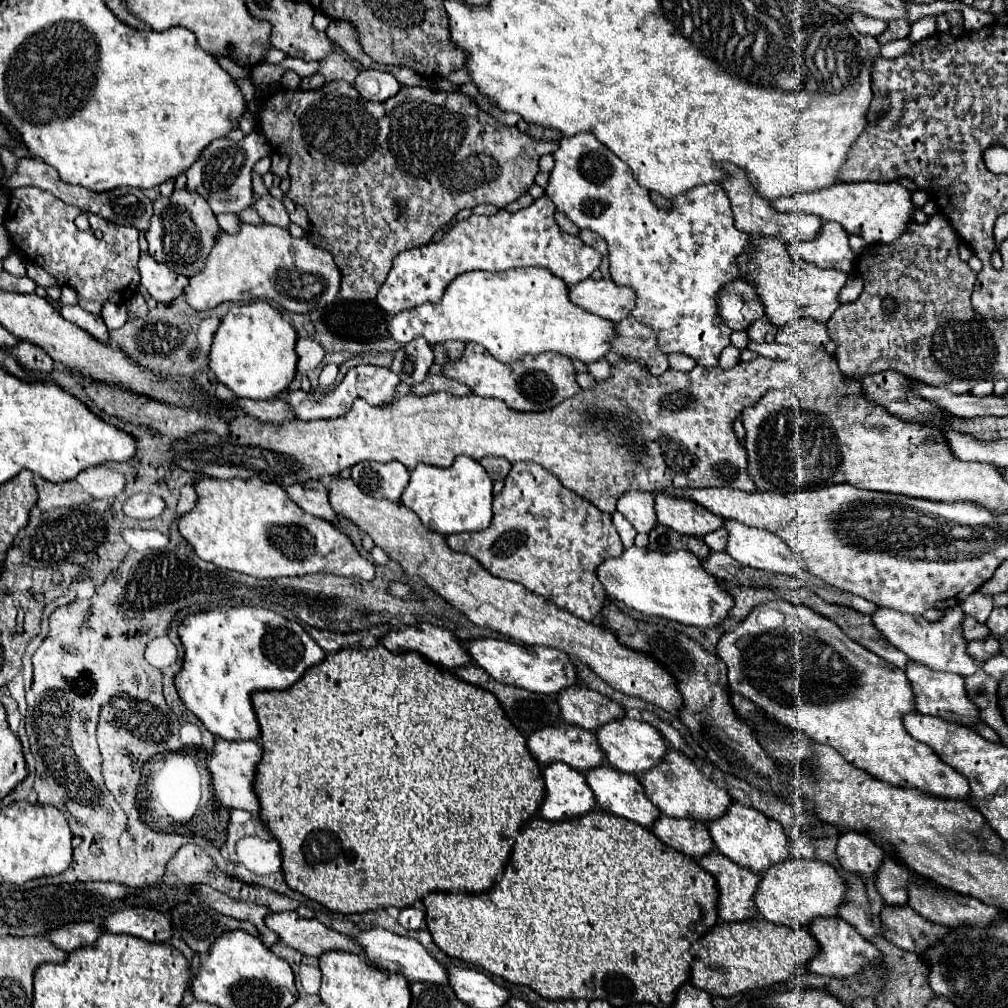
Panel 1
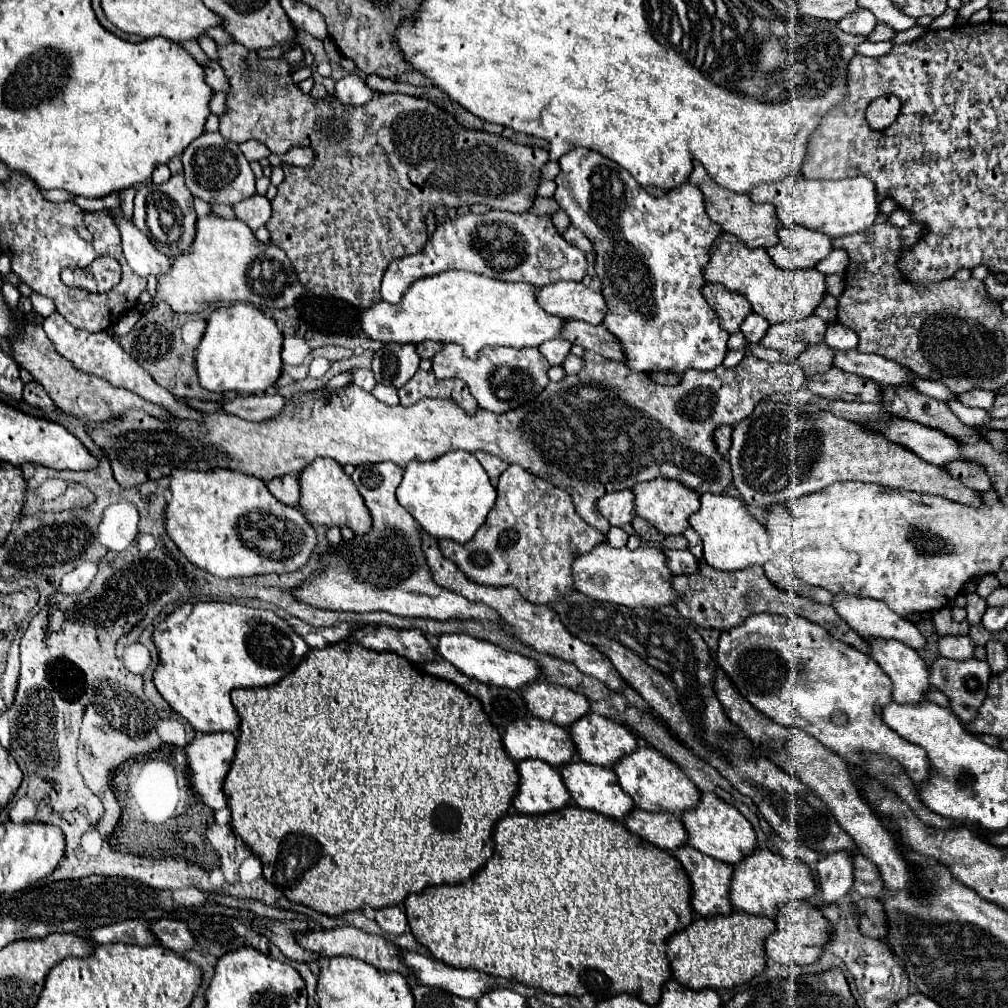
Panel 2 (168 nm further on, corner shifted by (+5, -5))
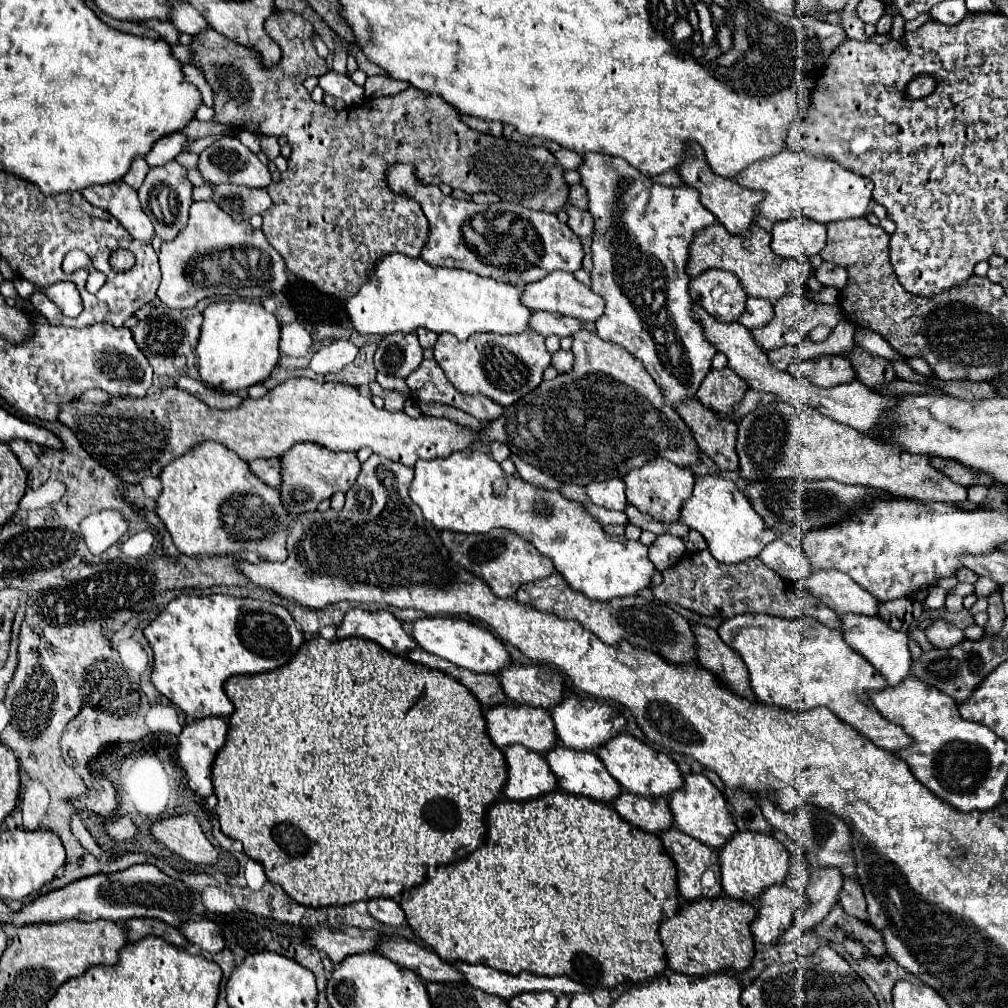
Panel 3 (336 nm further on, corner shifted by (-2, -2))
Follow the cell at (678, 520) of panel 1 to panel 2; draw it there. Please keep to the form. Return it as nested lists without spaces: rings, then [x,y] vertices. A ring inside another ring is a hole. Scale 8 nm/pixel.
[[[664,477],[646,483],[636,483],[632,487],[632,493],[634,493],[634,513],[648,519],[664,535],[680,535],[684,529],[688,529],[688,515],[696,513],[700,507],[696,491]]]

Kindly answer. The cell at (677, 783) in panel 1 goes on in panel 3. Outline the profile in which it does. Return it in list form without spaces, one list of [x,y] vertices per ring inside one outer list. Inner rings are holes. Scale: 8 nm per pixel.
[[[621,734],[607,742],[603,748],[599,748],[597,756],[603,760],[609,774],[625,788],[627,792],[643,794],[643,796],[671,796],[671,792],[677,792],[679,786],[685,784],[683,774],[679,772],[677,764],[663,752],[655,752],[651,746],[641,742],[639,738],[631,734]]]

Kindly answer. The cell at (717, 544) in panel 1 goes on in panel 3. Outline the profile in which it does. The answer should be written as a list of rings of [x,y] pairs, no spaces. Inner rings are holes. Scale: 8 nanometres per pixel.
[[[691,530],[691,532],[689,532],[689,536],[687,536],[687,538],[683,538],[683,542],[685,542],[685,546],[687,546],[687,550],[689,550],[689,552],[701,552],[701,550],[705,550],[705,548],[707,548],[707,544],[705,544],[703,536],[701,536],[699,532],[695,532],[695,530]]]

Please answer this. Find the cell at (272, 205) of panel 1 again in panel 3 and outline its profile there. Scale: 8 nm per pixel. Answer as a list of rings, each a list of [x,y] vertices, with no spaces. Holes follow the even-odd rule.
[[[219,184],[213,186],[213,190],[213,202],[217,202],[229,216],[233,216],[233,220],[249,220],[255,214],[263,214],[273,204],[265,188],[251,190],[235,184]]]

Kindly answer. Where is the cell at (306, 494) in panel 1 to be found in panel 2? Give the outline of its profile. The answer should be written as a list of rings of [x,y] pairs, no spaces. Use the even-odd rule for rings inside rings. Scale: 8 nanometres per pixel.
[[[282,475],[282,477],[276,477],[276,479],[268,479],[264,481],[268,485],[268,491],[282,503],[288,503],[288,505],[298,505],[298,479],[296,475]]]

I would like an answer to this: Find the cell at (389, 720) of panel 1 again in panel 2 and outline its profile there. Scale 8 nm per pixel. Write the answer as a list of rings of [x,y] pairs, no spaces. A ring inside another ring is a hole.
[[[346,639],[324,649],[310,649],[302,663],[282,677],[278,683],[258,689],[234,689],[232,703],[240,715],[240,735],[236,743],[236,755],[230,771],[224,779],[224,795],[228,799],[232,815],[232,831],[242,837],[252,855],[258,855],[264,867],[264,879],[280,889],[288,901],[312,907],[330,917],[338,917],[348,911],[372,907],[400,905],[410,893],[418,893],[424,887],[442,883],[462,883],[472,877],[494,853],[492,831],[500,817],[510,809],[516,795],[518,773],[514,761],[502,747],[502,737],[484,715],[480,701],[470,697],[450,681],[424,673],[418,665],[400,659],[396,653],[370,651]]]

